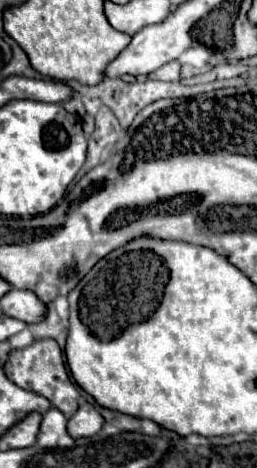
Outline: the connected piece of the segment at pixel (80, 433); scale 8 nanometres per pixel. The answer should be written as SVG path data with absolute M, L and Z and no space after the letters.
M83 403L77 409L77 413L67 421L67 431L73 439L91 437L91 435L99 433L101 427L103 427L103 417L89 403Z

